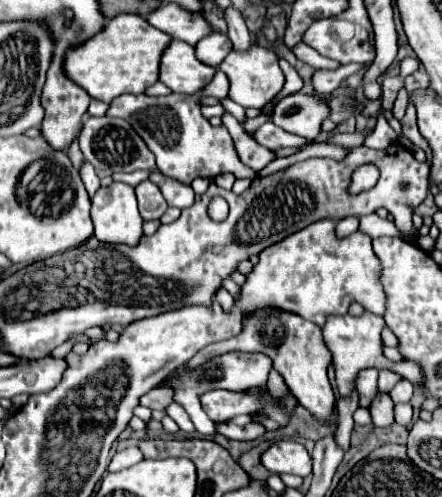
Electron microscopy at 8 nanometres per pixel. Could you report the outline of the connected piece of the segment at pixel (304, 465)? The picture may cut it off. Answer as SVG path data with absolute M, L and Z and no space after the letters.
M277 441L263 455L261 463L271 473L293 473L299 477L311 475L311 455L297 441Z

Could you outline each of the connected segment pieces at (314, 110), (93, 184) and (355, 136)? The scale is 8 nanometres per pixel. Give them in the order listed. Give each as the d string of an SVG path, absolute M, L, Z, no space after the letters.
M299 91L277 103L271 121L289 133L315 139L321 133L321 123L329 117L329 113L331 107L327 99Z
M83 161L83 165L81 165L81 179L83 179L83 183L85 183L89 195L93 197L93 193L101 187L101 183L99 183L99 177L97 177L93 165L89 165L87 161Z
M355 131L355 133L331 133L331 139L327 143L337 143L337 145L343 145L343 147L359 147L363 145L365 137L369 135L369 131Z

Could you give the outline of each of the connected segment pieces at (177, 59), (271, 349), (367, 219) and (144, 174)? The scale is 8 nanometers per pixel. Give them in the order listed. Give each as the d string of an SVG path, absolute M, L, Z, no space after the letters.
M173 39L161 59L161 77L173 93L197 93L213 79L217 67L209 67L195 57L195 47Z
M257 309L257 313L245 313L245 325L241 333L233 339L212 343L201 349L193 358L191 358L183 367L193 370L213 357L225 353L225 351L261 351L273 359L275 371L283 377L287 387L293 391L297 401L307 407L317 419L329 421L333 417L333 407L335 407L335 395L327 379L327 367L331 363L331 353L323 343L321 329L295 315L289 311L281 309Z
M371 213L371 215L365 215L361 217L361 227L359 227L363 233L367 233L369 237L381 237L381 235L391 235L391 237L399 237L401 233L397 231L397 227L393 225L391 219L383 219L379 217L377 213Z
M138 170L132 173L122 173L121 171L114 171L112 178L117 182L124 182L133 187L136 187L140 182L149 179L153 171L150 170Z

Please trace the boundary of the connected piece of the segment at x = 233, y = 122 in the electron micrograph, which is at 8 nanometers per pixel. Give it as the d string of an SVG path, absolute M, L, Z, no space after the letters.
M225 113L225 115L223 115L223 125L229 129L229 133L231 133L231 137L233 137L233 143L235 143L235 147L237 147L237 153L239 153L241 161L243 161L245 165L249 165L251 169L261 171L261 169L267 167L273 159L277 159L277 155L275 155L271 149L259 145L259 143L241 127L241 123L239 123L231 113Z

